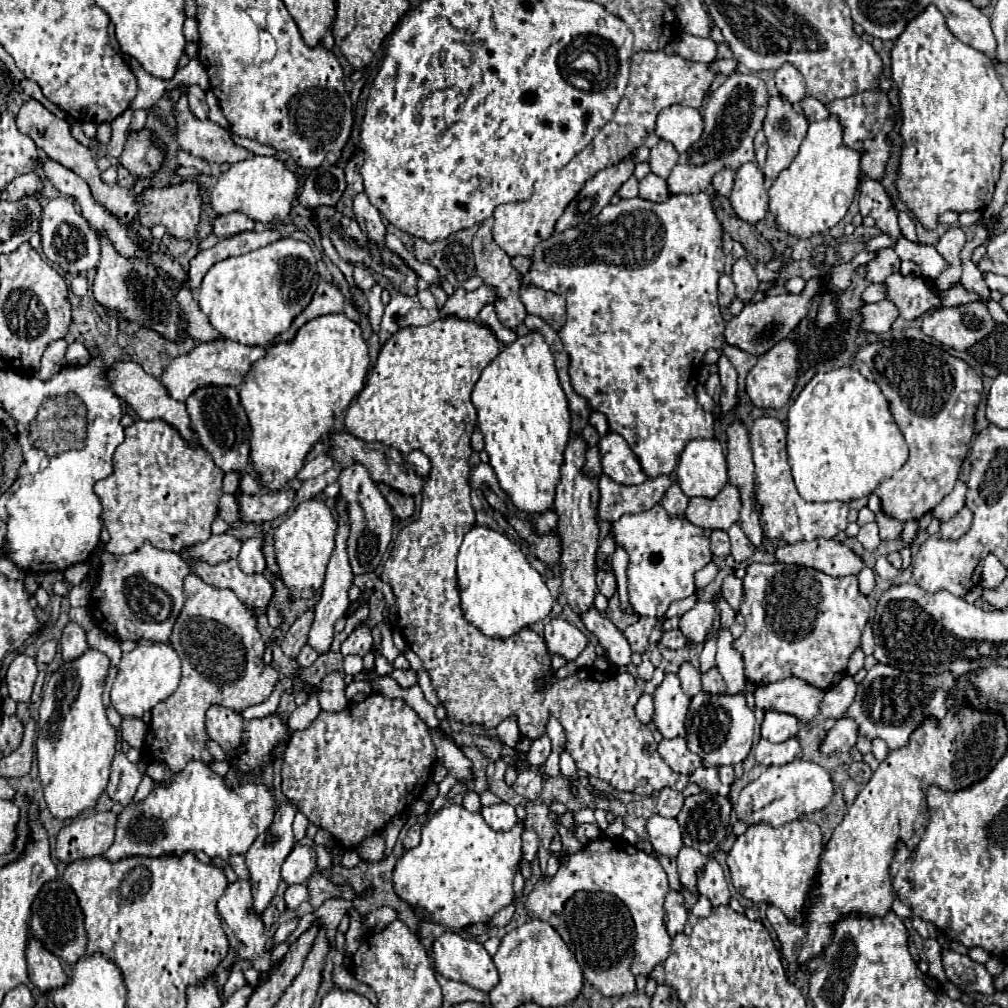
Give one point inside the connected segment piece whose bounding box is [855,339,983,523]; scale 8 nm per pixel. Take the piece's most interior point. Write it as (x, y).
(938, 429)

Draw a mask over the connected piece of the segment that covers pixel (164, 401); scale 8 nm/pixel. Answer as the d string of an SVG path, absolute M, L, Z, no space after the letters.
M115 361L115 363L111 365L111 369L107 371L107 379L109 379L109 385L111 385L113 393L115 393L119 399L127 401L127 403L135 409L135 413L137 413L141 419L149 421L149 419L157 419L157 417L159 417L159 419L167 421L169 425L173 425L173 427L183 435L183 439L187 439L191 445L199 445L199 443L195 441L193 429L189 427L189 415L187 415L185 403L175 401L175 399L163 389L161 381L155 379L153 375L147 375L147 373L141 369L139 363L135 363L135 361Z

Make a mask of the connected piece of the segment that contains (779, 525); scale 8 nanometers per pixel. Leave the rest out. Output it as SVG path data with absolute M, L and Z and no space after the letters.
M759 417L749 431L749 443L755 463L755 499L761 505L759 521L763 527L763 535L767 539L781 539L785 543L813 541L817 537L833 539L839 531L845 531L849 507L845 501L807 503L797 493L797 487L791 477L791 467L787 463L785 437L785 425L777 417Z

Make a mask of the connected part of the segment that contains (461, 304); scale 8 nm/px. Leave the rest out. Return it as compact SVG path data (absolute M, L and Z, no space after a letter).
M487 285L475 289L475 291L465 291L463 287L455 289L455 293L445 301L445 305L439 309L441 315L457 315L461 319L477 319L481 307L485 303L495 301L495 291L487 289Z

